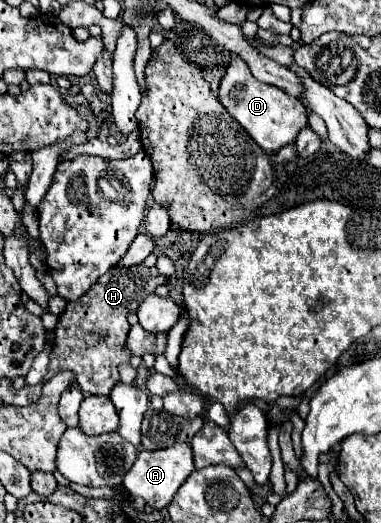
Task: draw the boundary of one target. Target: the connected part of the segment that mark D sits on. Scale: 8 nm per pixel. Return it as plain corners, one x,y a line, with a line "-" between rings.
235,57
225,69
225,75
219,83
217,99
243,129
277,129
277,151
285,145
293,145
299,131
307,127
307,115
301,101
295,97
289,97
285,91
277,87
269,87
257,81
249,73
249,67
245,65
245,61
241,61
239,57

